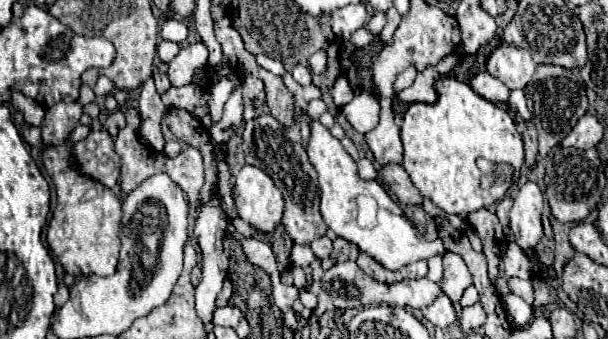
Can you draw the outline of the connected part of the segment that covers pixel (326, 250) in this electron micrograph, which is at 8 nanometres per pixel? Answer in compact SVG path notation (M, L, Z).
M326 235L316 237L316 239L310 243L310 247L312 247L312 251L314 251L314 255L316 255L318 259L324 259L324 257L328 257L328 255L332 253L332 241L330 241Z

